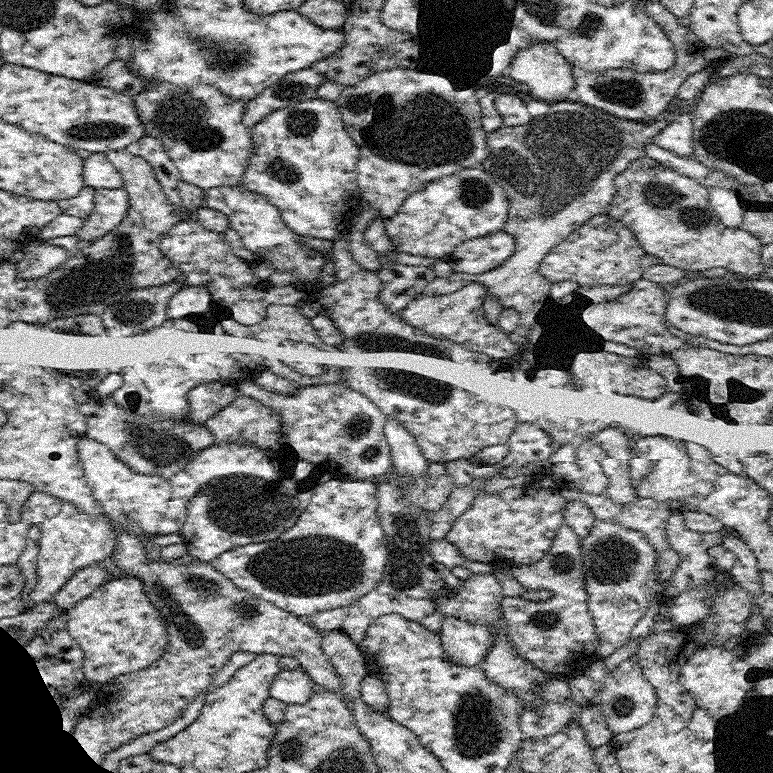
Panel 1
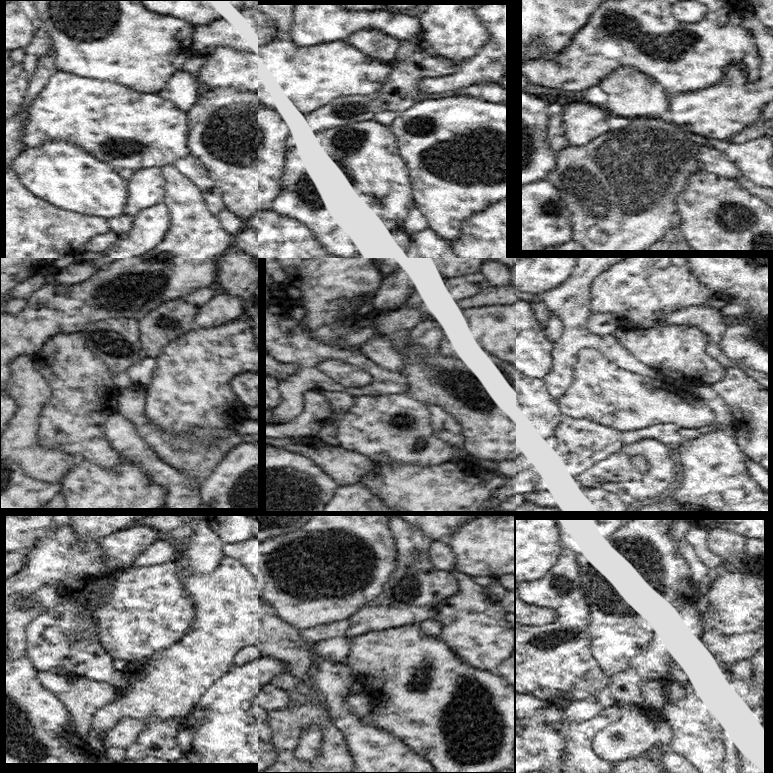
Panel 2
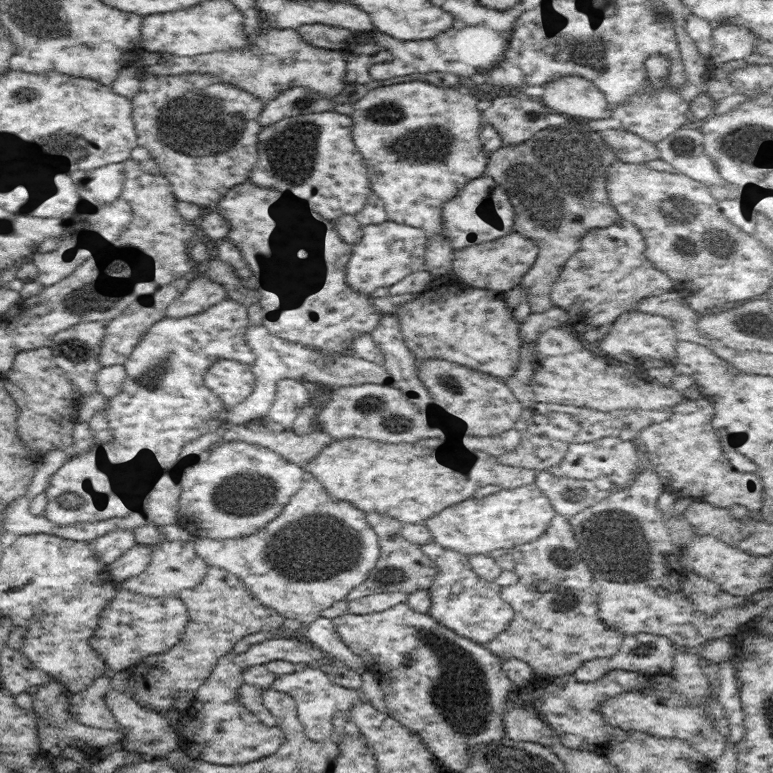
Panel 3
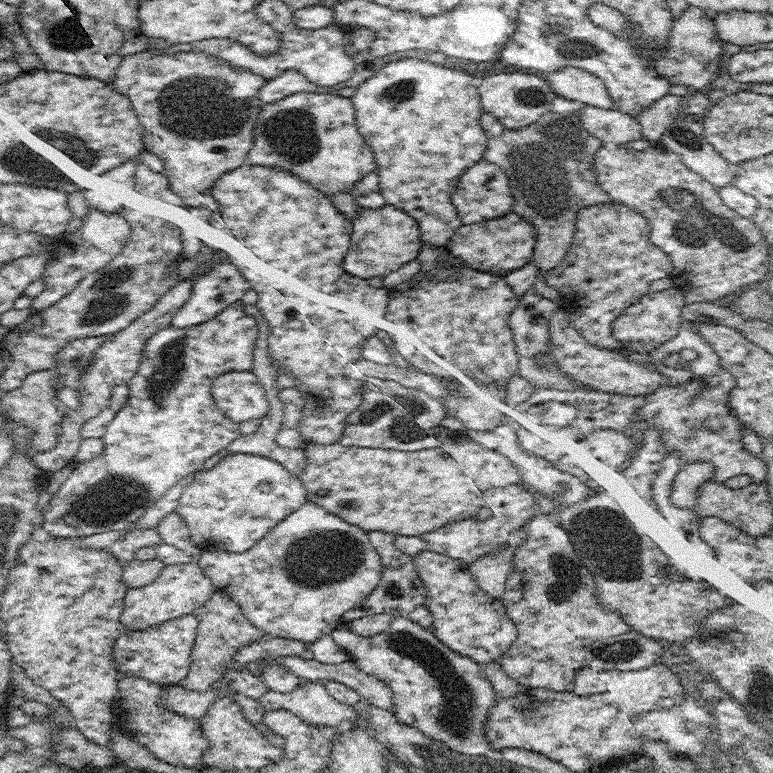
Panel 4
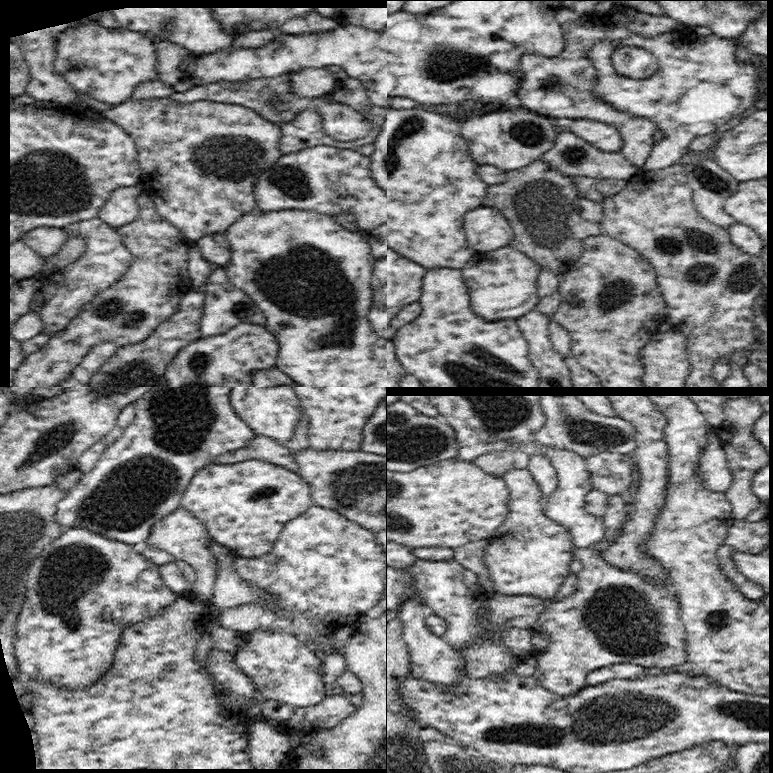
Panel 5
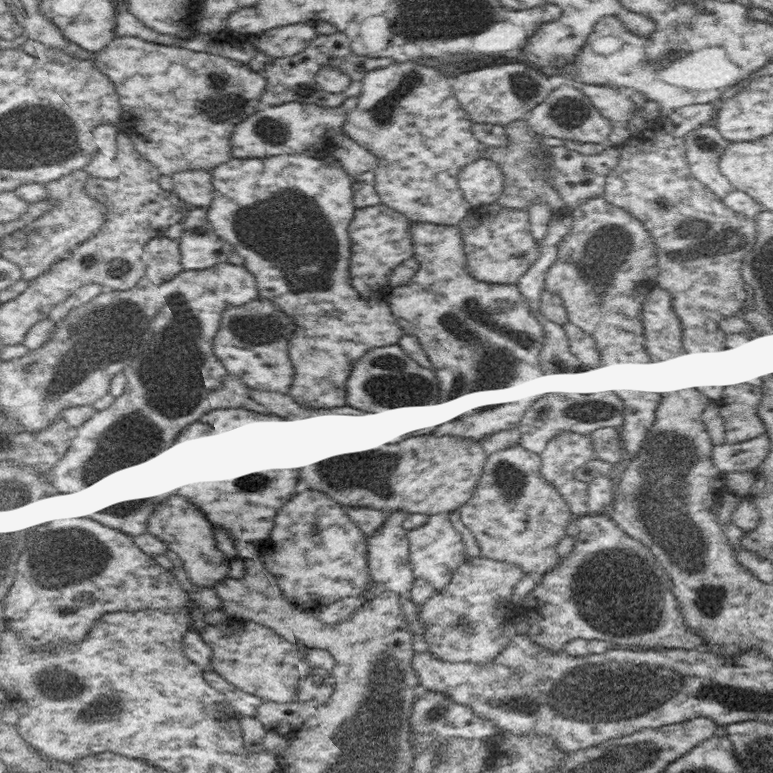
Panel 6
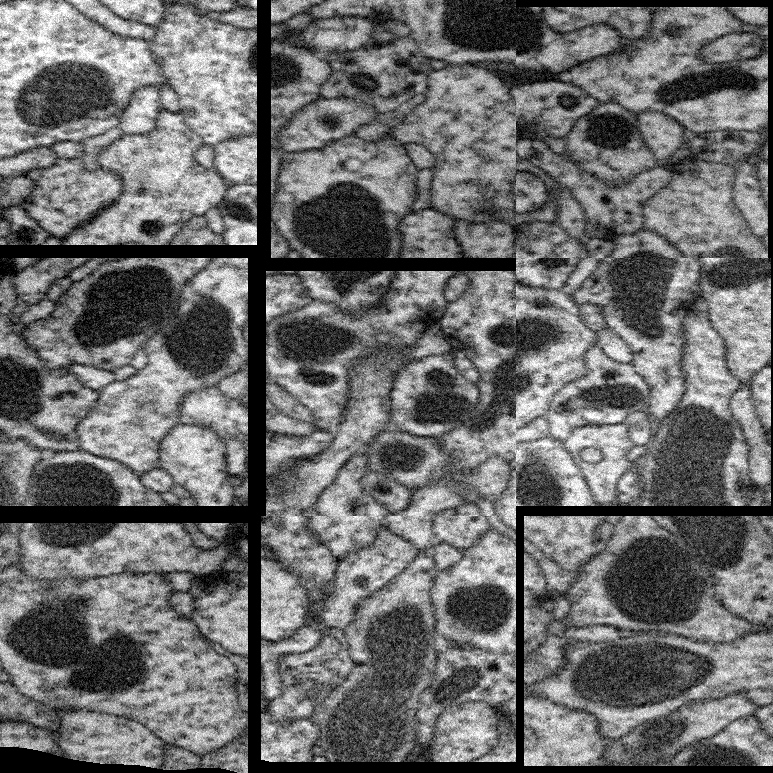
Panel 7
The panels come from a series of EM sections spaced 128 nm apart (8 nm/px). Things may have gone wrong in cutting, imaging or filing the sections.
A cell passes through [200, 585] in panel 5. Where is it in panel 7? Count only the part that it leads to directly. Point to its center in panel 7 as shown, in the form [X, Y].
[196, 458]

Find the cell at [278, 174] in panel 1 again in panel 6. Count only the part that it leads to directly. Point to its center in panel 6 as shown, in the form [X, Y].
[293, 128]

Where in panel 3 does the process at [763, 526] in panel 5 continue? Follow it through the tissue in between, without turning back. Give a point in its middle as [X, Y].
[755, 538]

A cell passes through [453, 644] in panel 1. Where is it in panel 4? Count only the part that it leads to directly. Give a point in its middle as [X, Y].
[463, 618]

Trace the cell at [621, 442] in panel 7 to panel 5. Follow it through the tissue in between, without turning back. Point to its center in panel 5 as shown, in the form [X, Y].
[567, 506]

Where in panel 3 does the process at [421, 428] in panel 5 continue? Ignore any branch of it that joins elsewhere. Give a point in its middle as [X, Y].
[378, 412]

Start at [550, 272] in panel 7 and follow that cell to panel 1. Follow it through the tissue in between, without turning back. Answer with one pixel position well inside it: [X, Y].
[477, 256]

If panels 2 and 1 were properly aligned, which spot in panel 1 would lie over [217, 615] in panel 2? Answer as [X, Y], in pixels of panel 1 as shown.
[207, 624]

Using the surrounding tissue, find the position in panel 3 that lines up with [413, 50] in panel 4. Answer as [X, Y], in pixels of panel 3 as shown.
[412, 72]

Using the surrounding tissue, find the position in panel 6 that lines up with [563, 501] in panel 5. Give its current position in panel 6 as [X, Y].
[550, 468]

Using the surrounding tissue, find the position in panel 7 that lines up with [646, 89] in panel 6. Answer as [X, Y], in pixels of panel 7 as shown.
[690, 111]

